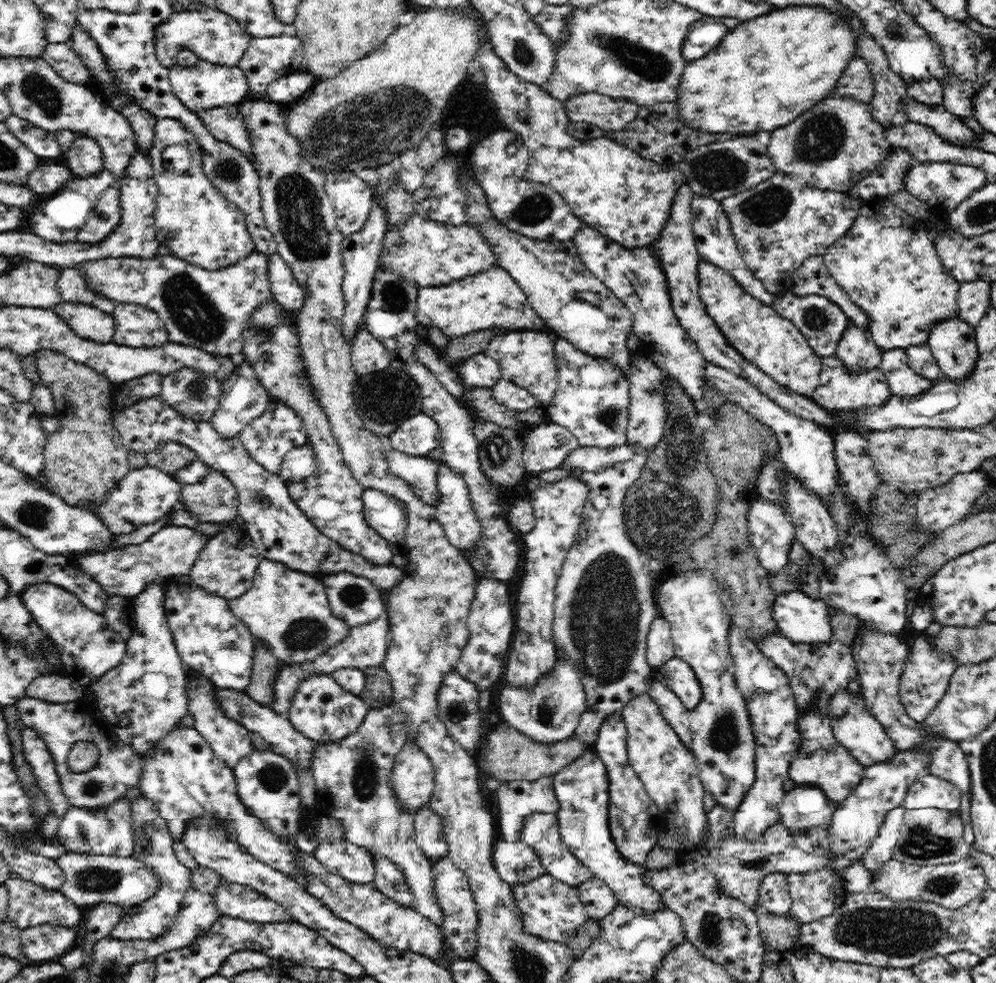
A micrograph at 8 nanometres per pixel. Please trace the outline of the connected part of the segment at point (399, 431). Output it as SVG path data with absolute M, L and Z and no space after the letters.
M420 412L393 429L386 436L385 443L404 454L426 457L434 448L441 446L441 436L439 423L431 415Z

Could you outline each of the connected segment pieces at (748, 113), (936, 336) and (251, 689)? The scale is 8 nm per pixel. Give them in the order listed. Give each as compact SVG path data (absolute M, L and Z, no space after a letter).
M787 6L774 7L770 12L751 18L750 20L740 21L740 24L730 30L726 36L706 55L689 61L684 68L684 72L680 78L680 84L677 87L676 105L678 105L678 115L686 125L700 129L704 132L724 134L724 132L747 134L756 134L758 132L773 131L780 127L786 126L789 122L796 120L805 110L812 108L817 102L823 98L831 96L840 76L848 62L855 57L856 54L856 35L852 32L853 26L844 20L844 17L837 16L830 9L816 8L814 6Z
M962 318L940 321L931 330L930 347L942 376L952 381L966 381L976 372L980 360L975 327Z
M256 638L251 681L244 692L262 706L274 704L274 681L279 671L279 661L268 647Z

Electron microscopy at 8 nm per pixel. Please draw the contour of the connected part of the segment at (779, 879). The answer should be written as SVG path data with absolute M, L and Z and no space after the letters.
M770 873L764 876L759 888L758 903L766 913L790 916L792 901L787 875Z

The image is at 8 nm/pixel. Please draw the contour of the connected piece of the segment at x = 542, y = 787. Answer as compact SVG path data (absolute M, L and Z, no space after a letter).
M544 776L536 781L514 780L502 783L496 790L496 808L498 808L496 830L499 832L499 837L502 841L521 841L524 818L528 814L532 814L532 812L558 812L559 799L556 798L556 791L552 789L552 780L554 780L554 776Z

